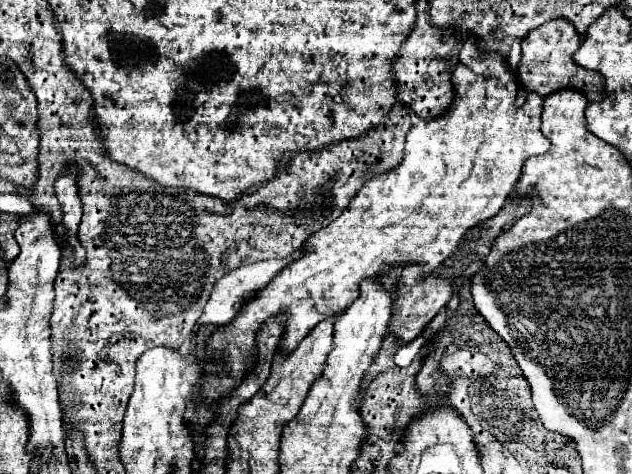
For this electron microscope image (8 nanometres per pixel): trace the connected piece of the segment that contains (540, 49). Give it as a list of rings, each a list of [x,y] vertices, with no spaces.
[[[554,18],[548,24],[542,24],[540,28],[532,30],[522,40],[522,60],[518,64],[518,80],[522,84],[522,90],[518,96],[518,104],[524,102],[526,92],[530,90],[538,92],[540,96],[548,96],[562,88],[578,88],[586,94],[590,102],[602,98],[602,90],[604,90],[602,74],[598,74],[596,70],[584,70],[572,60],[572,54],[580,48],[580,42],[582,42],[582,36],[566,18]]]

